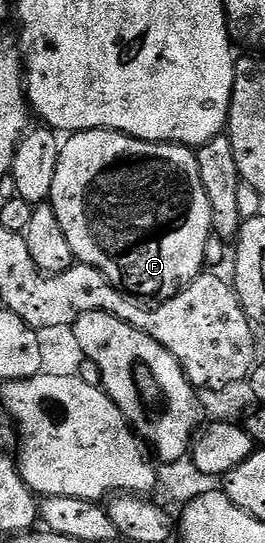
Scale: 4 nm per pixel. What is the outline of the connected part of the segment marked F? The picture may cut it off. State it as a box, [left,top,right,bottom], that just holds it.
[49,131,213,301]

